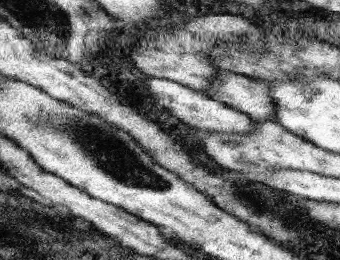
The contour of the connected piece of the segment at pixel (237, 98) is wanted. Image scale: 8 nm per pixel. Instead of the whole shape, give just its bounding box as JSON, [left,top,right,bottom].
[206,69,276,121]

